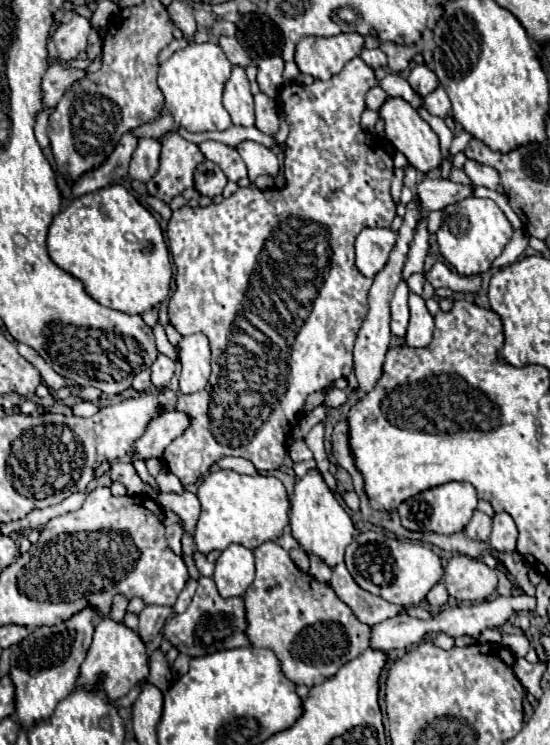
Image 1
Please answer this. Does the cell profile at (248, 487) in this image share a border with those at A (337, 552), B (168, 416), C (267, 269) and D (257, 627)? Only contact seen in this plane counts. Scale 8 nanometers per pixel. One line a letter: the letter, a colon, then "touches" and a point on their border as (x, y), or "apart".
A: touches (288, 511)
B: apart
C: touches (205, 474)
D: touches (262, 543)

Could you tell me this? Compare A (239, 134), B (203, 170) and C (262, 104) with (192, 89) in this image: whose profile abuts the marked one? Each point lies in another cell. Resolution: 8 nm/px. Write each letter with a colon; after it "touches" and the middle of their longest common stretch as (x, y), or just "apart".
A: touches (205, 130)
B: apart
C: apart

